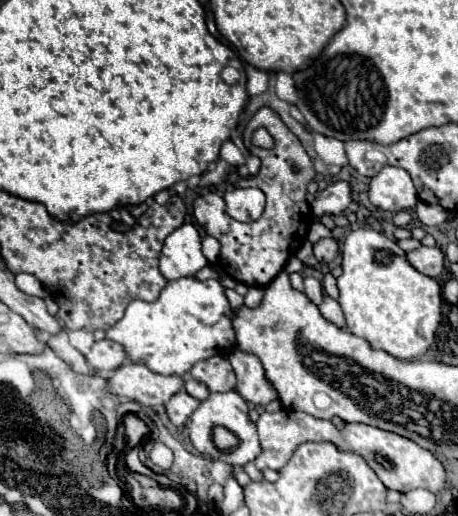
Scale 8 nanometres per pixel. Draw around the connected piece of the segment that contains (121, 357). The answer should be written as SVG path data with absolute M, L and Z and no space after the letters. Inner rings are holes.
M102 339L92 345L86 359L96 371L116 371L120 365L128 361L128 353L120 343Z

